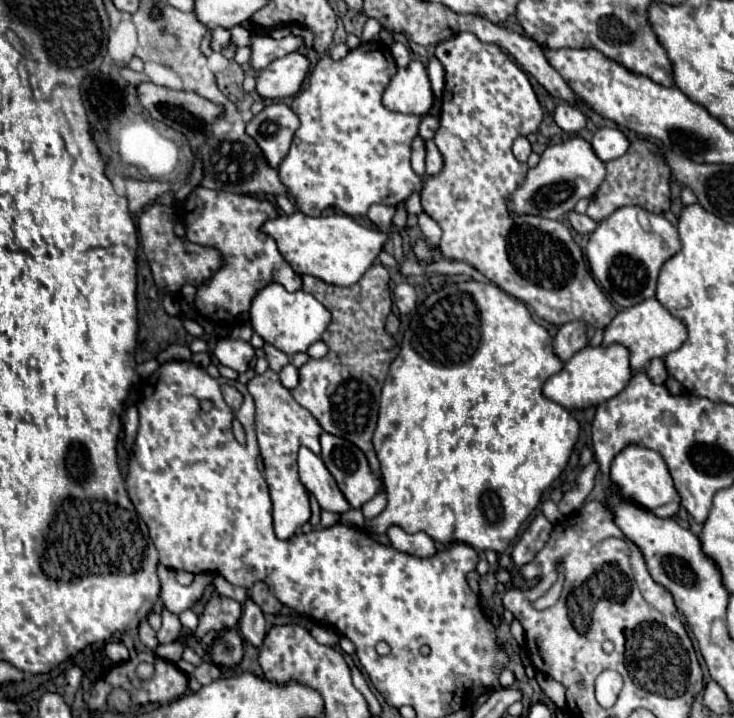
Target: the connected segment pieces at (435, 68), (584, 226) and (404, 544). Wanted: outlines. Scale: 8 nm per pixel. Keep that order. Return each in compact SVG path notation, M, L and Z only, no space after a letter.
M431 57L431 59L429 59L429 67L427 67L427 71L429 71L431 85L433 85L433 93L435 93L437 99L441 99L441 95L443 95L443 87L445 87L445 69L441 67L441 63L439 63L437 57Z
M569 211L569 223L571 223L571 227L573 227L575 231L579 231L579 233L591 233L591 231L597 227L597 223L595 223L593 219L589 219L587 215L575 213L575 211Z
M391 527L387 531L387 537L391 539L391 545L403 553L409 553L409 555L415 555L415 557L429 557L437 551L435 547L435 541L419 531L419 533L405 533L401 527Z

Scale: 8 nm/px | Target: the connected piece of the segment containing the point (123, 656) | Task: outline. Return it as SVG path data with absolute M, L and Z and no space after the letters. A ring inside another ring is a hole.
M109 642L104 647L104 653L109 657L115 664L119 664L127 661L129 651L122 642Z

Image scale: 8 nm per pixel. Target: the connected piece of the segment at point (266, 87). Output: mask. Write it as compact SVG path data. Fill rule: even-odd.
M293 51L281 59L275 59L257 75L257 93L265 99L297 95L307 71L309 59L303 53Z

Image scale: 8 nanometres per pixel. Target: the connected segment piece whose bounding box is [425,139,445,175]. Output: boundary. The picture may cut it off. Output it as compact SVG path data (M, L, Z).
M429 139L429 145L427 145L427 171L425 171L425 175L437 175L437 171L441 171L441 163L445 163L441 159L441 151L437 151L437 145L433 143L433 139Z

